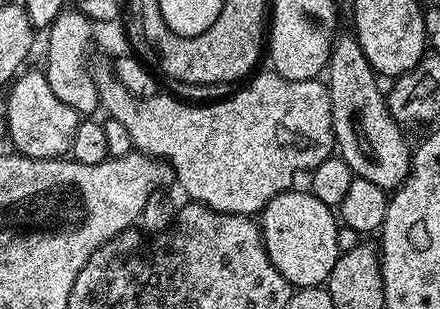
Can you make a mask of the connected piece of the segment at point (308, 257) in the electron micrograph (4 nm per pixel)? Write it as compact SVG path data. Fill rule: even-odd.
M290 190L273 196L269 204L265 205L259 220L259 227L265 237L265 249L275 270L279 270L279 274L283 274L283 278L287 278L287 282L293 285L294 289L322 287L328 281L331 270L335 270L335 262L342 254L337 233L339 220L334 209L319 202L319 198L315 198L312 191L304 191Z

